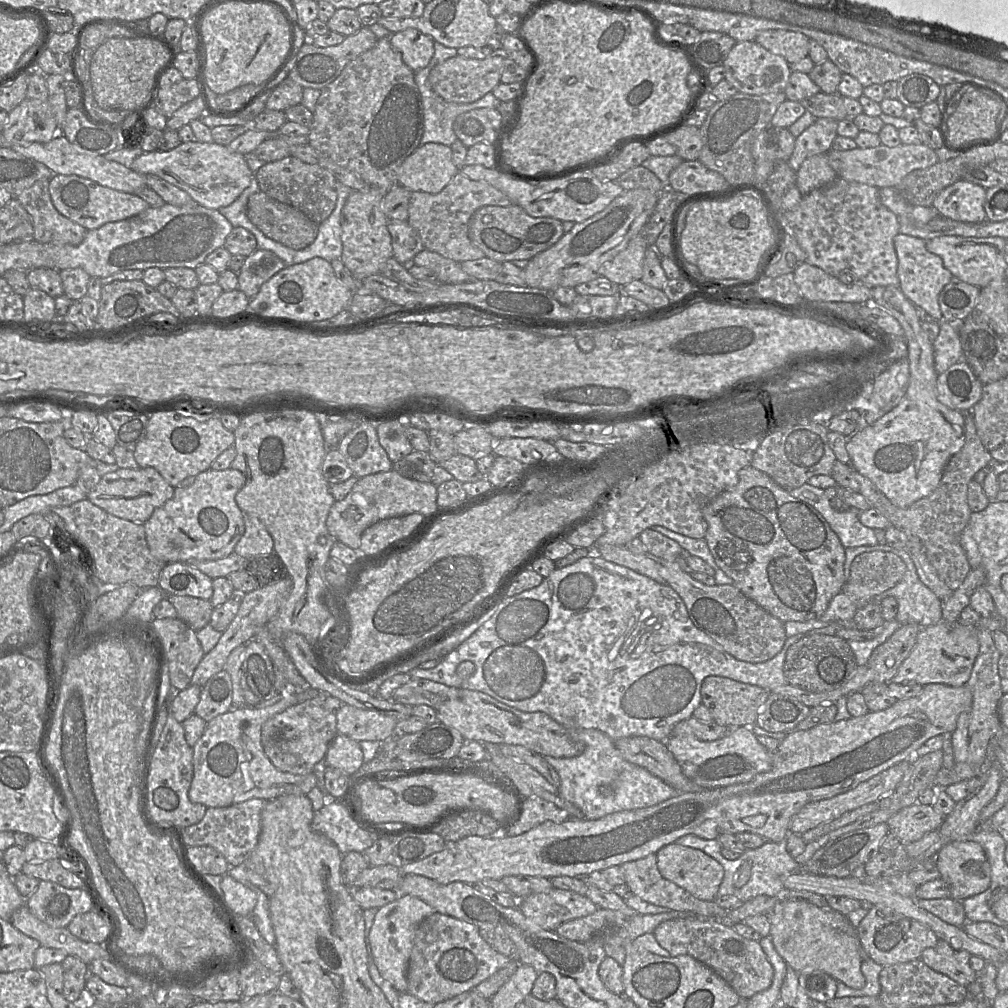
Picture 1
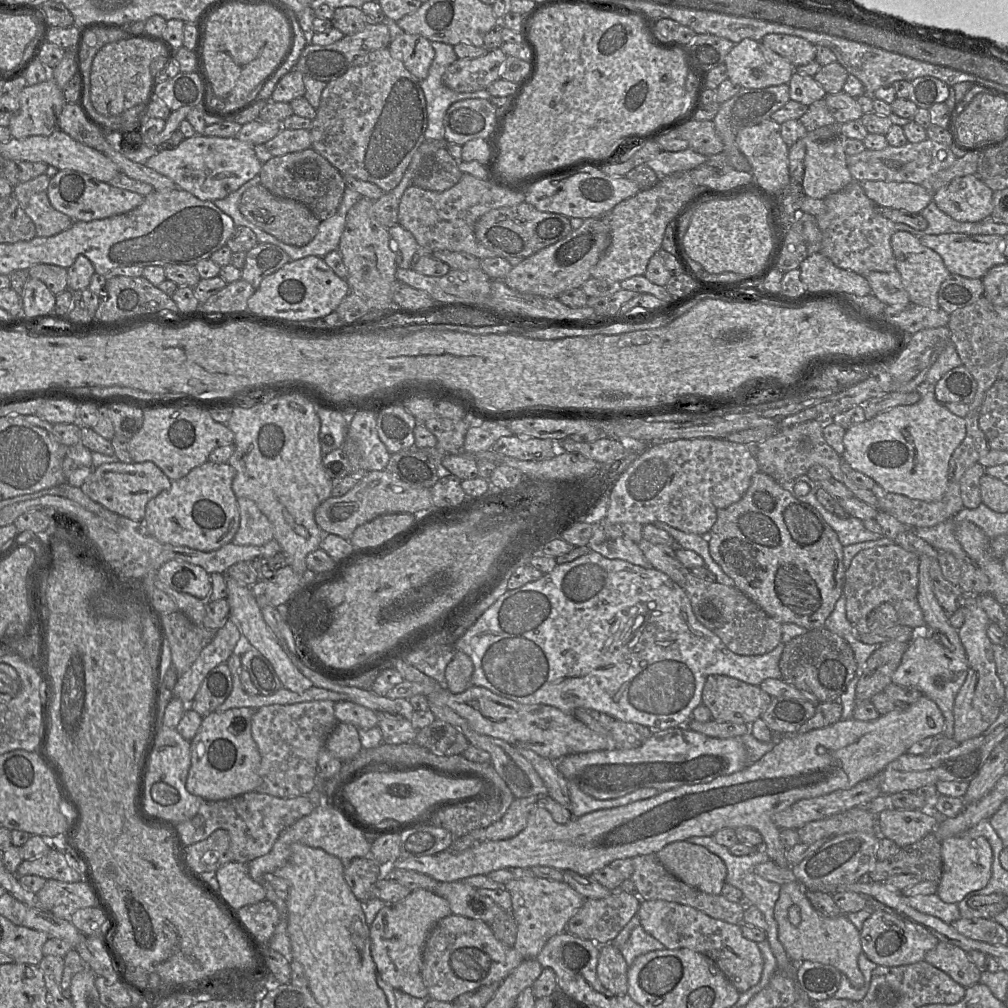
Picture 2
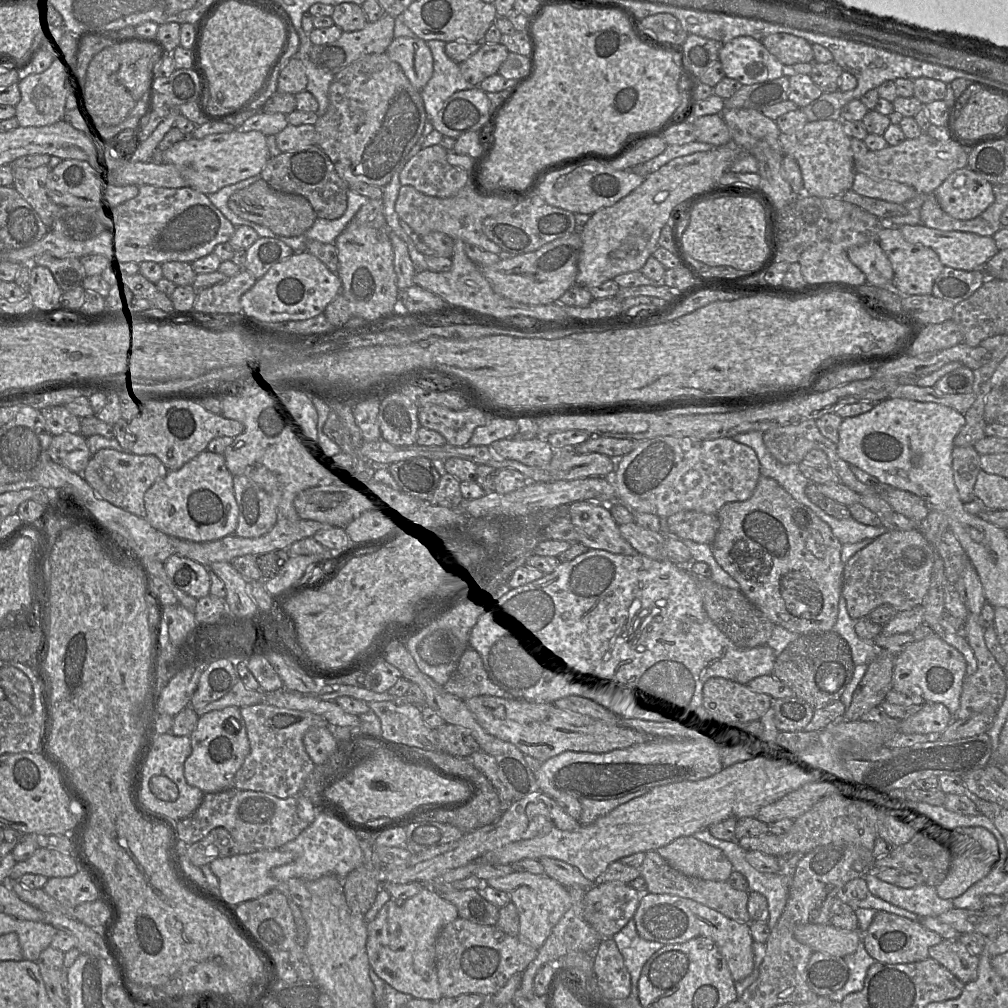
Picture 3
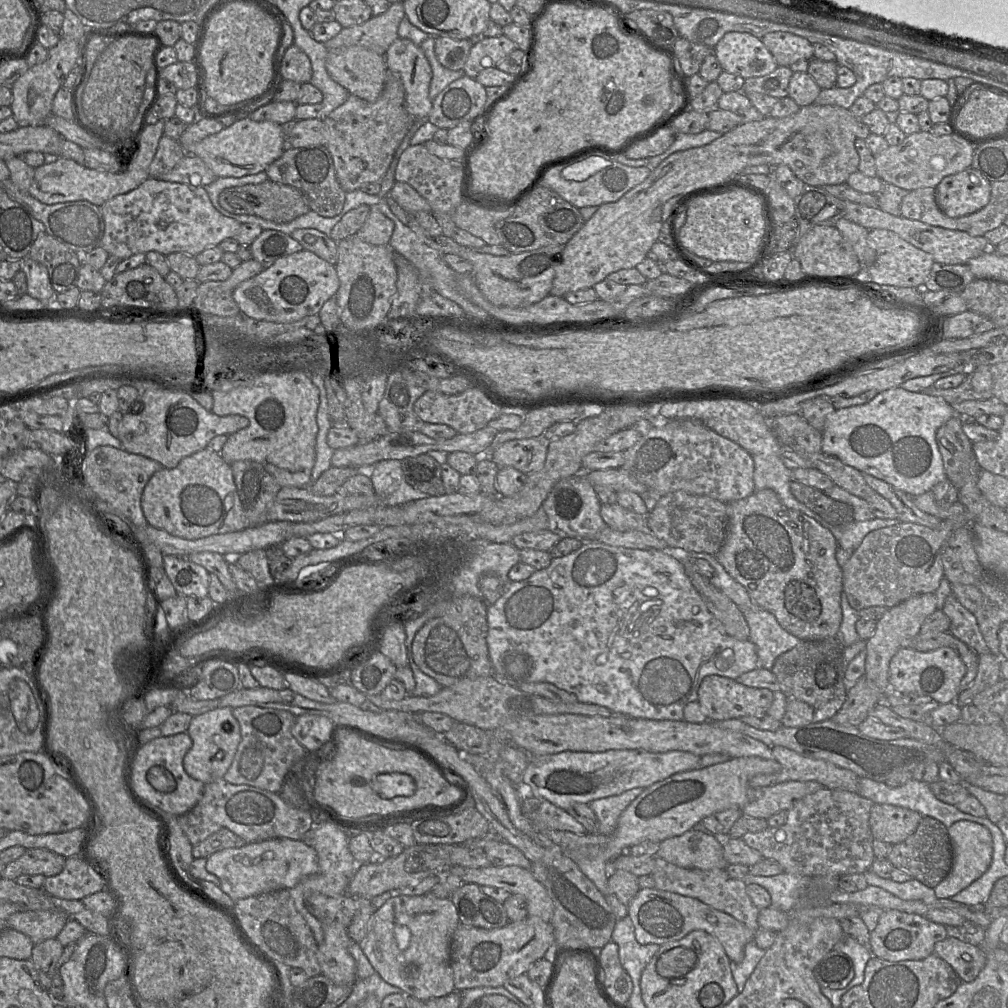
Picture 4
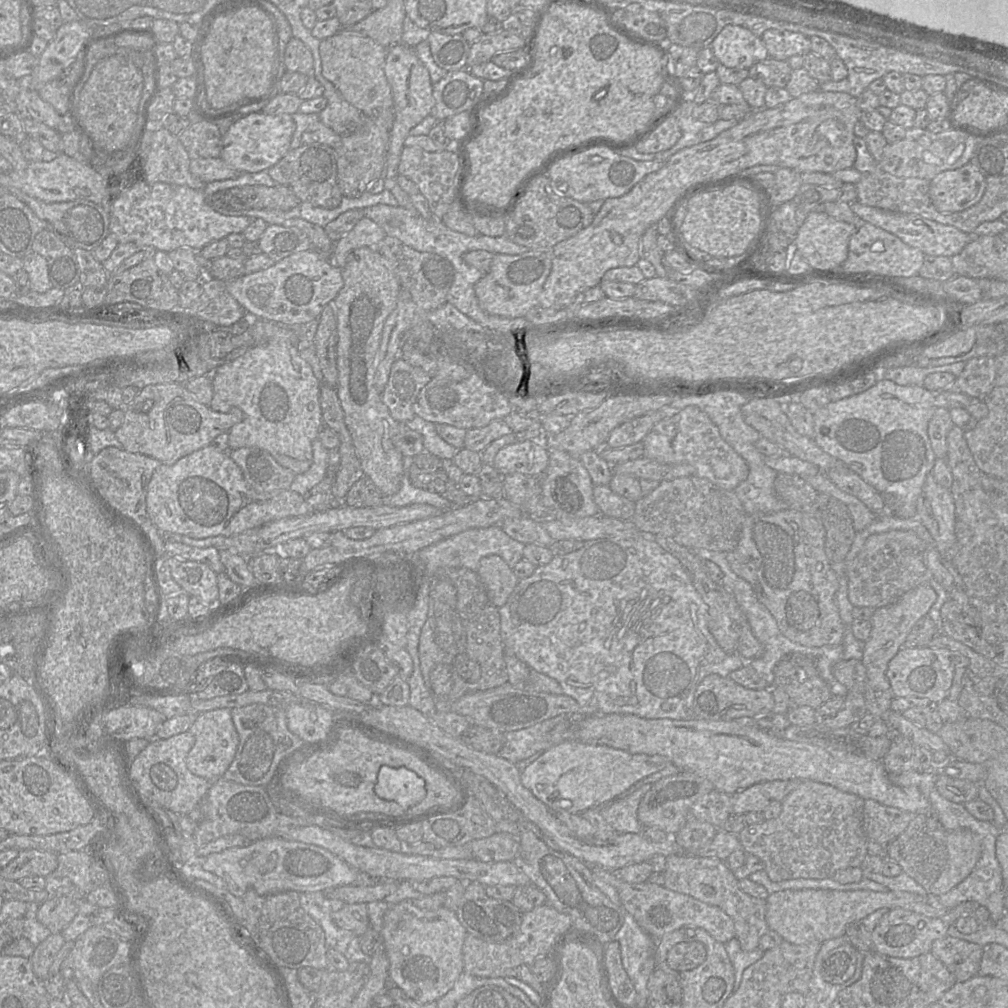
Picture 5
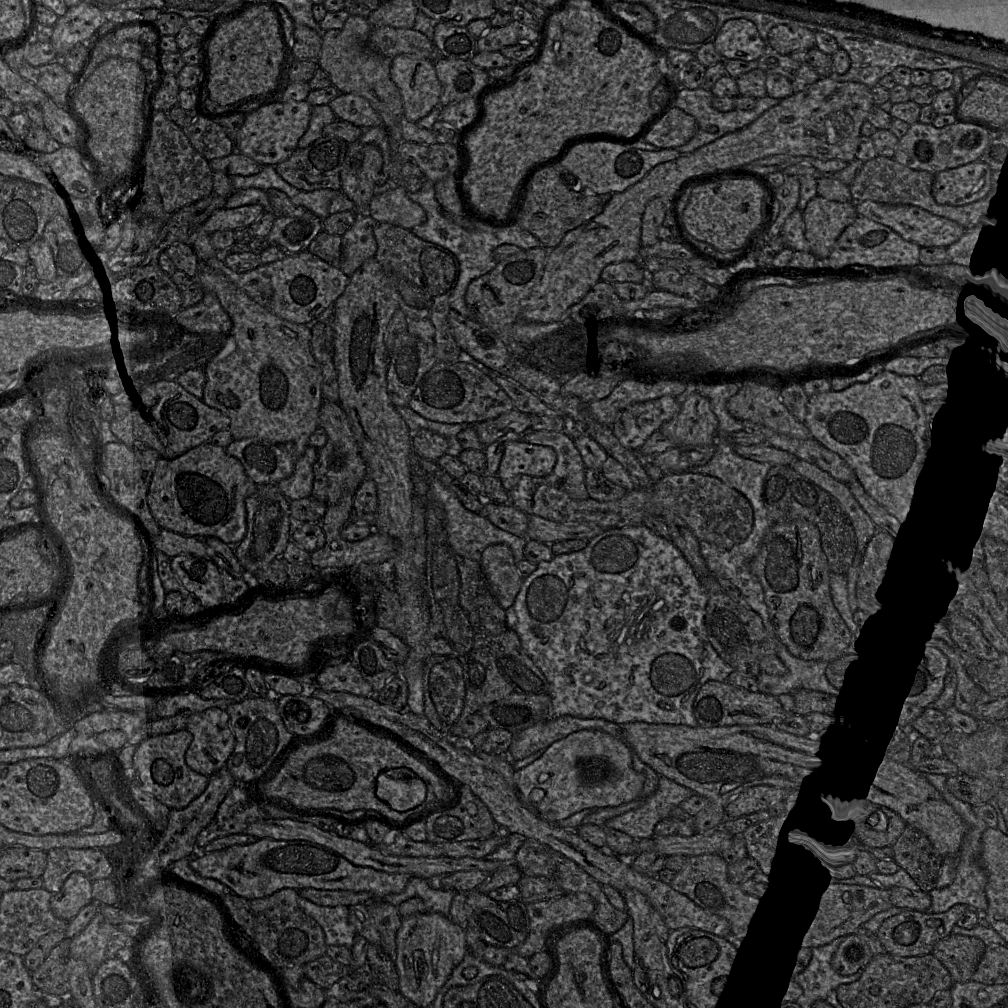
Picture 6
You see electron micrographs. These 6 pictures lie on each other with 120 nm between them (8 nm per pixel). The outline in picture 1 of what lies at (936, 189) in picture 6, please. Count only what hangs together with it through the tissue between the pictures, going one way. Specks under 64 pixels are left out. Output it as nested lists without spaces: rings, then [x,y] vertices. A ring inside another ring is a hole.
[[[961,179],[946,187],[935,198],[933,207],[943,216],[965,223],[983,223],[987,189]]]

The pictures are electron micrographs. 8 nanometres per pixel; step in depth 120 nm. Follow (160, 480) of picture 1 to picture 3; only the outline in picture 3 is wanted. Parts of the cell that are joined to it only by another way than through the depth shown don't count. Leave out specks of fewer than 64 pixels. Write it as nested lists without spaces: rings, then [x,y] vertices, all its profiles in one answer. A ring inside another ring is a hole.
[[[103,448],[91,456],[82,477],[104,500],[140,518],[146,518],[144,494],[167,473],[167,468],[154,455],[135,455],[130,452]]]

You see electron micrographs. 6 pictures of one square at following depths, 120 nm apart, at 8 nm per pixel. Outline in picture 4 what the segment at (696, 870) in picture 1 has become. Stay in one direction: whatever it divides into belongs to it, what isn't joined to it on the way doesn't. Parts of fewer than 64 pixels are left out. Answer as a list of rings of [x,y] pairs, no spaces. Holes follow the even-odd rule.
[[[691,829],[659,843],[657,856],[681,868],[726,869],[723,844],[713,835]]]

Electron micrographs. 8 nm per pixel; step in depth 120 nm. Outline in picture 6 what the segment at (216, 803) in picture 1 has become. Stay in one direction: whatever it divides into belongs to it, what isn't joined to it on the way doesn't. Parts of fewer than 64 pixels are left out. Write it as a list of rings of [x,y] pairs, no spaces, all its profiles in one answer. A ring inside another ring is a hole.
[[[213,707],[192,714],[187,719],[186,729],[192,734],[192,742],[185,754],[185,761],[189,768],[210,777],[226,765],[235,747],[235,735],[230,727],[226,710]]]

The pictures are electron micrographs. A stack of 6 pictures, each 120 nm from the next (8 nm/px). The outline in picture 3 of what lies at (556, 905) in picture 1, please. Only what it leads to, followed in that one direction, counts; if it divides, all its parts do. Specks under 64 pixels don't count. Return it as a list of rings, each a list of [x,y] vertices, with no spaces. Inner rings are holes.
[[[512,872],[503,877],[488,879],[485,884],[509,894],[517,908],[520,926],[518,938],[521,942],[539,950],[554,926],[571,907],[568,888],[546,874]]]

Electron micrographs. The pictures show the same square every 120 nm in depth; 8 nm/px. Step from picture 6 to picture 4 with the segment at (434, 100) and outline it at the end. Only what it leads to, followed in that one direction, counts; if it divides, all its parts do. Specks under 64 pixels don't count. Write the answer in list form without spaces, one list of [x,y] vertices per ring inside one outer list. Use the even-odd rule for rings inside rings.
[[[398,38],[391,44],[385,53],[385,59],[390,73],[397,74],[403,83],[405,89],[406,109],[408,113],[410,113],[415,118],[415,122],[396,150],[393,160],[381,181],[381,191],[378,195],[382,198],[385,198],[394,186],[394,183],[396,182],[395,172],[400,156],[410,146],[410,140],[416,131],[425,122],[427,122],[421,119],[428,119],[433,105],[433,101],[429,97],[430,82],[433,77],[433,72],[431,65],[420,46],[416,45],[409,39]]]

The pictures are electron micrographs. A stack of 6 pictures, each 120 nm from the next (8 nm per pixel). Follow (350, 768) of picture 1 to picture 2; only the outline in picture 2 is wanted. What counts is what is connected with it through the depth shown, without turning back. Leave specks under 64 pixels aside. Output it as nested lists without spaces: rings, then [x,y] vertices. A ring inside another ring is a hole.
[[[338,722],[329,735],[325,748],[341,761],[353,759],[362,749],[358,728],[350,723]]]

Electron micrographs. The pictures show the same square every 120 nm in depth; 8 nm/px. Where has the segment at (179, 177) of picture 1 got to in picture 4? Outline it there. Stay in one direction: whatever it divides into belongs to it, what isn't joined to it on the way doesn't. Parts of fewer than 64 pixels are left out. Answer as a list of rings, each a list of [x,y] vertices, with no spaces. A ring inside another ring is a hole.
[[[247,117],[200,142],[183,147],[185,155],[202,159],[217,177],[242,177],[265,171],[284,153],[284,131],[271,121],[254,121]]]

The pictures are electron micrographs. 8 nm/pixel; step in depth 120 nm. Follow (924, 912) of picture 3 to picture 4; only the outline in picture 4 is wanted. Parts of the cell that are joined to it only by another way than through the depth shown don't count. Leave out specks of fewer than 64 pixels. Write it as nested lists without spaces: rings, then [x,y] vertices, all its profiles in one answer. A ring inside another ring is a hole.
[[[872,871],[865,872],[864,877],[867,885],[883,888],[902,900],[934,902],[938,899],[934,888],[929,888],[914,878],[906,882],[895,882],[891,878],[881,878]]]

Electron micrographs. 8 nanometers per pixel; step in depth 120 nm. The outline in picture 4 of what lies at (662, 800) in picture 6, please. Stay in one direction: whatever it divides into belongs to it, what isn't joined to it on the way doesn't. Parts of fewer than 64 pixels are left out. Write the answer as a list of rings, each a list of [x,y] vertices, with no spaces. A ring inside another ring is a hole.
[[[633,788],[620,795],[591,801],[588,805],[598,819],[598,833],[611,835],[618,824],[621,813],[645,788]]]

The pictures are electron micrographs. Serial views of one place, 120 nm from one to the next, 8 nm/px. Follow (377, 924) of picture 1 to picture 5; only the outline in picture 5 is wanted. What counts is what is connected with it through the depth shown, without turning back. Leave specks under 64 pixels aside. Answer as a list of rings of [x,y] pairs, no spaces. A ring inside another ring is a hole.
[[[403,900],[386,911],[380,935],[389,959],[389,980],[420,1004],[435,1002],[444,996],[464,971],[462,947],[467,931],[458,920],[456,911],[444,906],[433,911],[422,910],[410,900]]]

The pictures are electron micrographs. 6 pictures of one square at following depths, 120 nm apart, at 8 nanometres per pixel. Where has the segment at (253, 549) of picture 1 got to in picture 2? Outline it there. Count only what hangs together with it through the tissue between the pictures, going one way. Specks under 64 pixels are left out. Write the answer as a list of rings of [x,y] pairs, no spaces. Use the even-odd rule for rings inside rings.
[[[237,498],[237,504],[240,523],[232,540],[234,544],[262,546],[274,539],[271,522],[254,501],[248,498]]]

